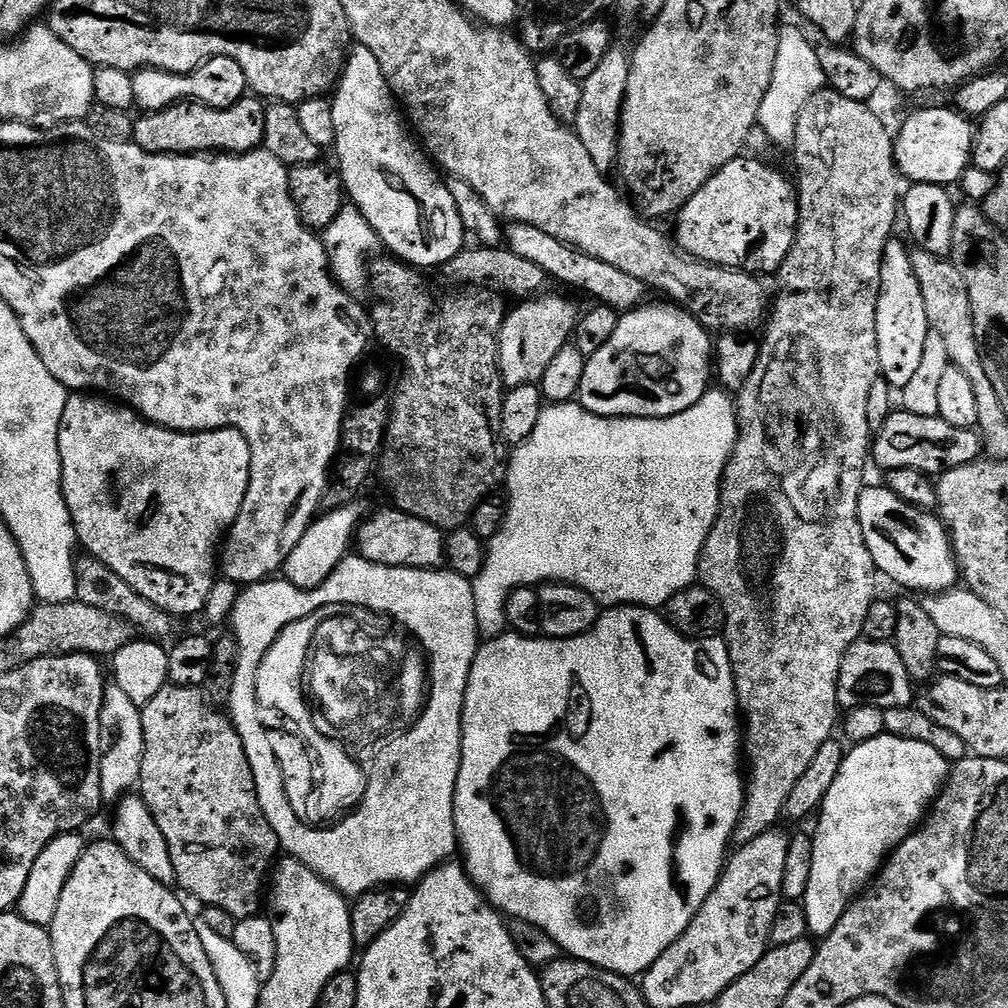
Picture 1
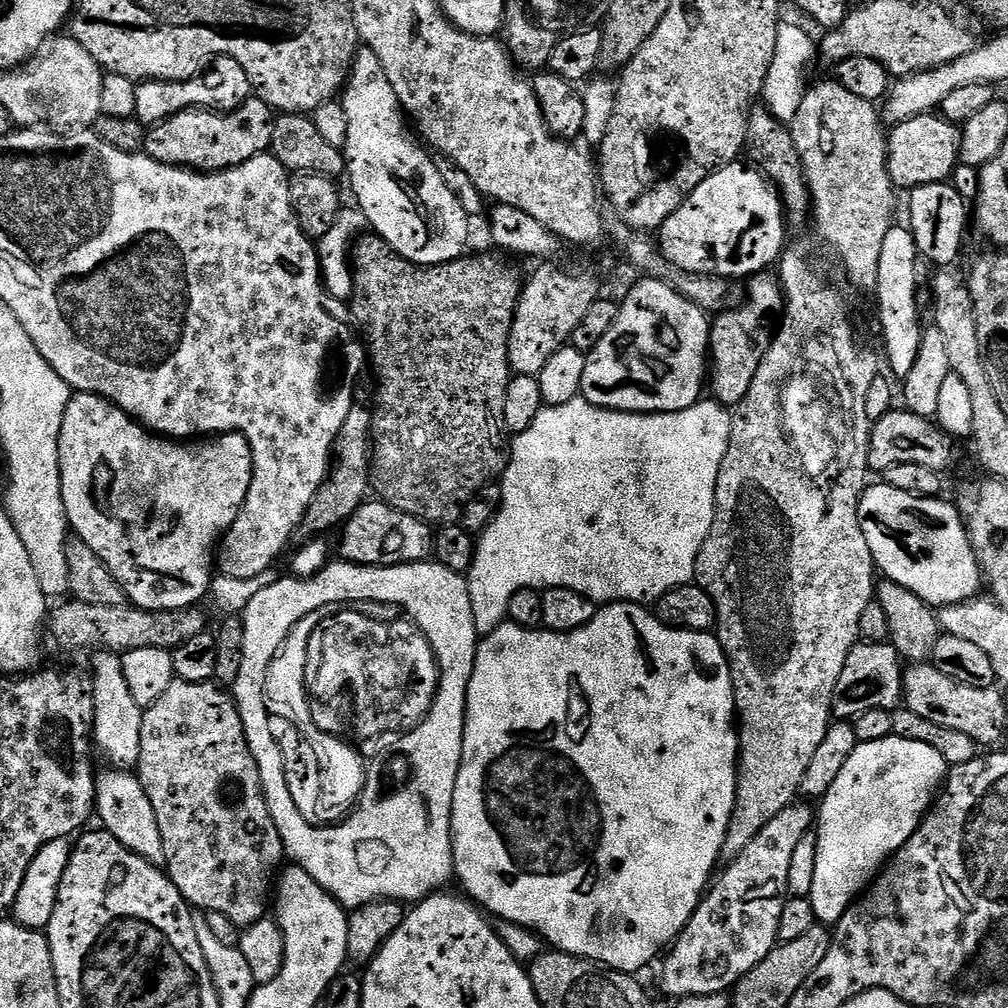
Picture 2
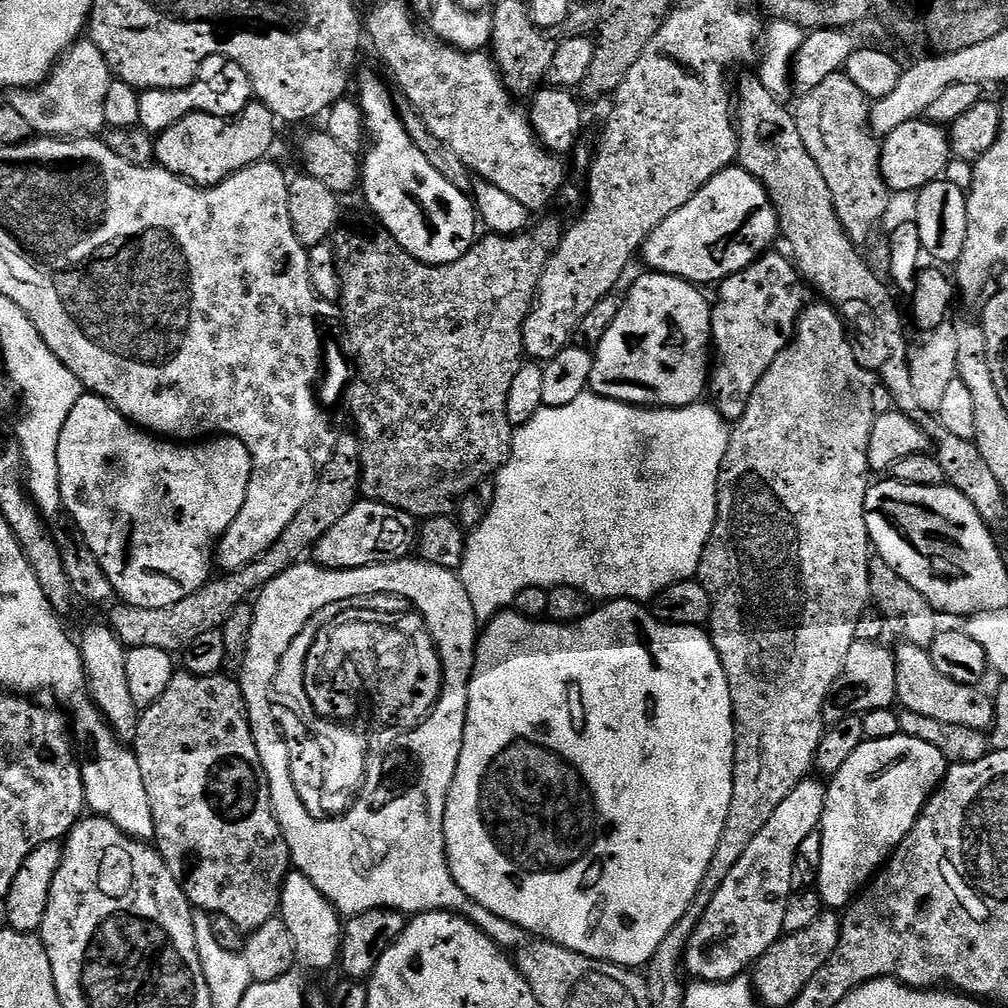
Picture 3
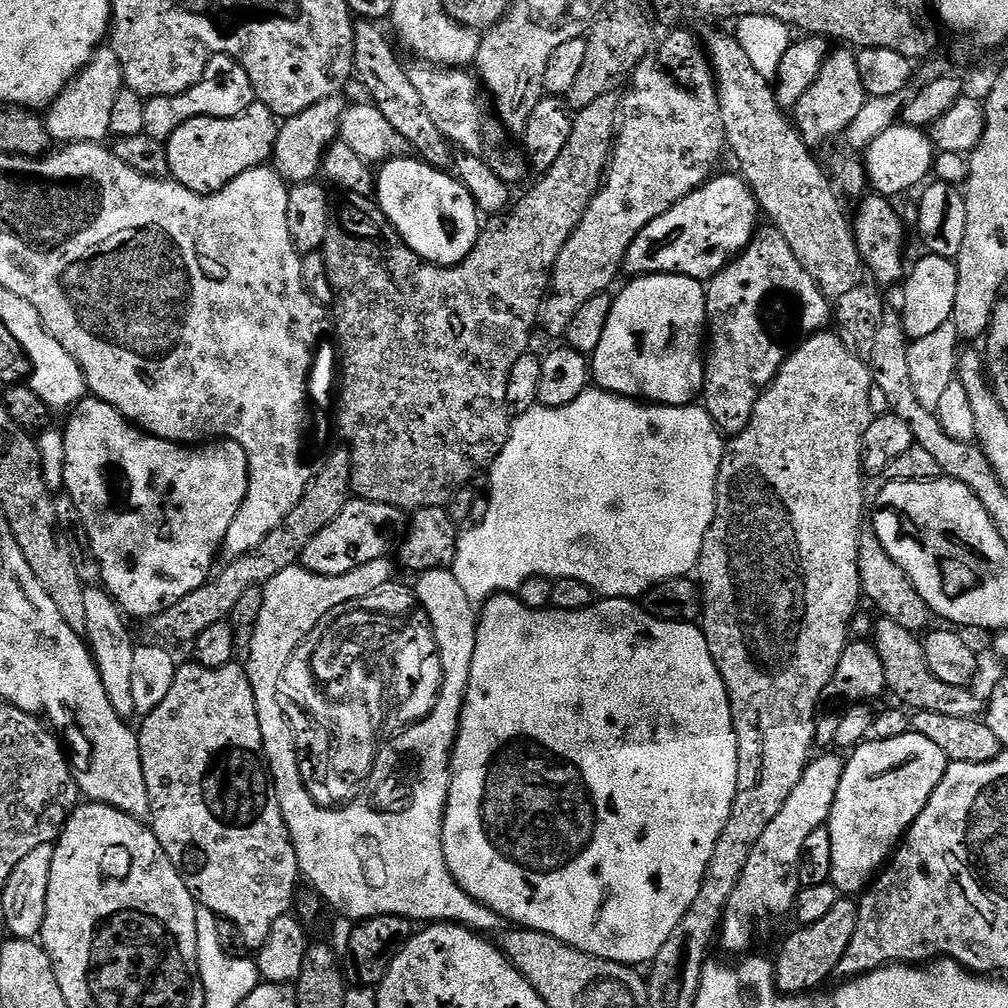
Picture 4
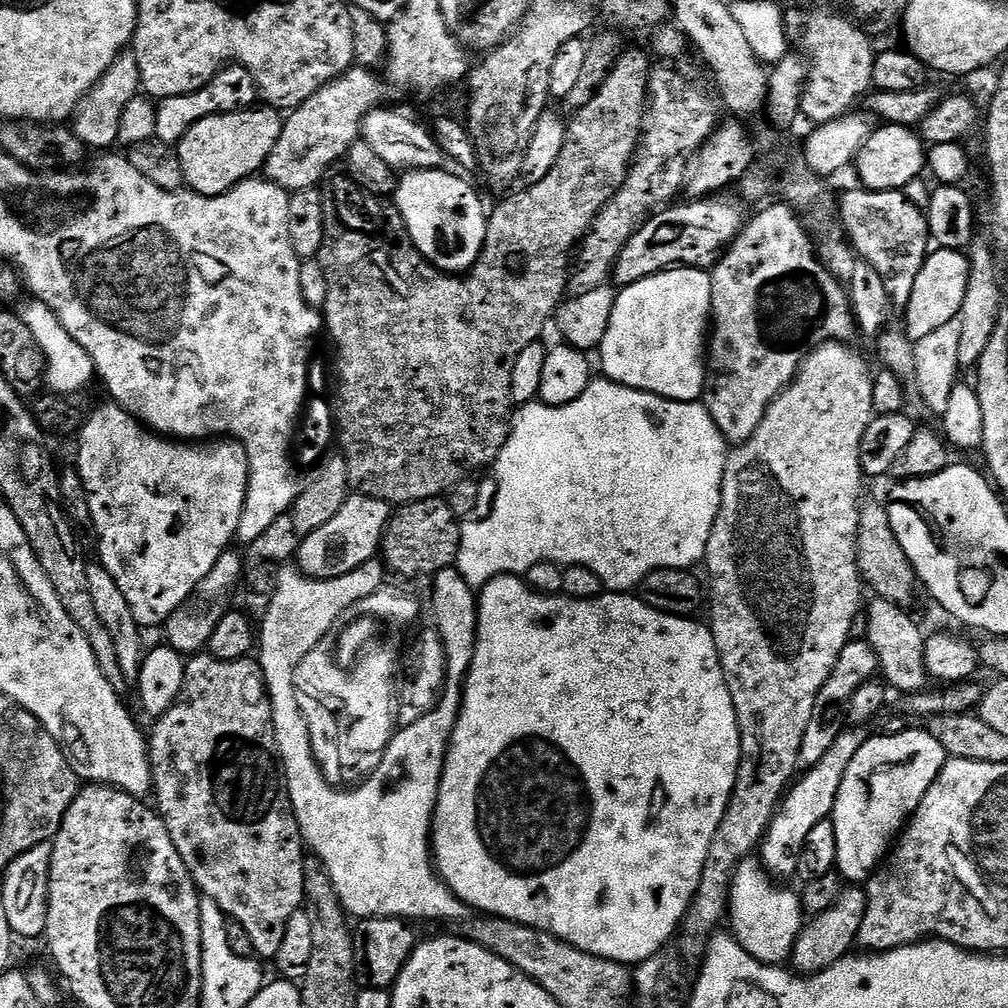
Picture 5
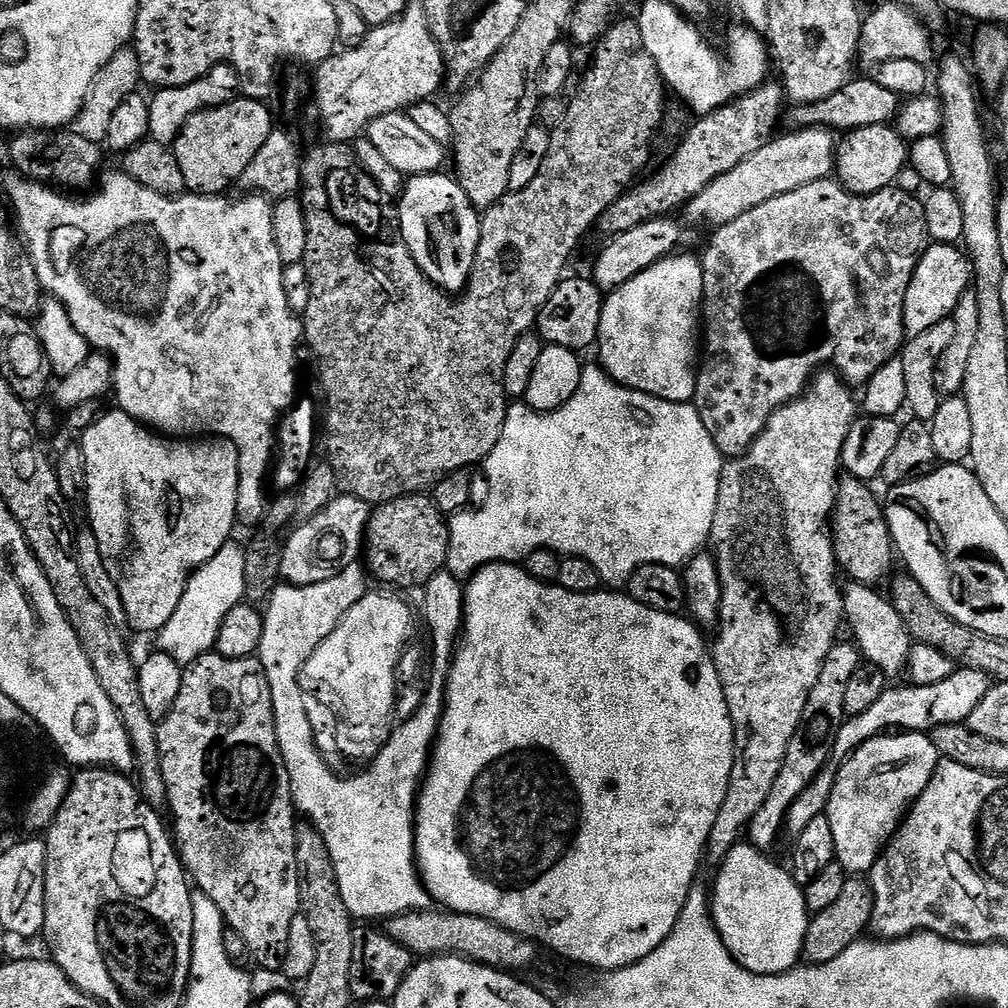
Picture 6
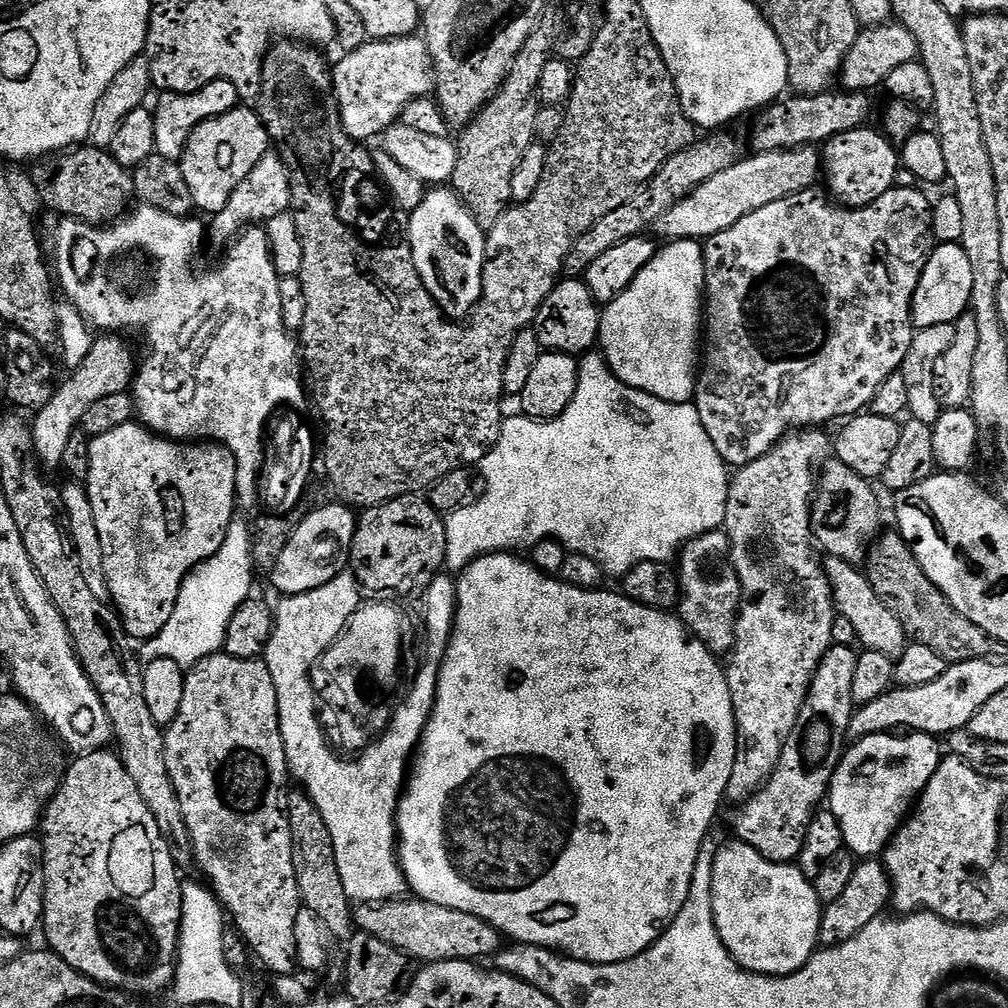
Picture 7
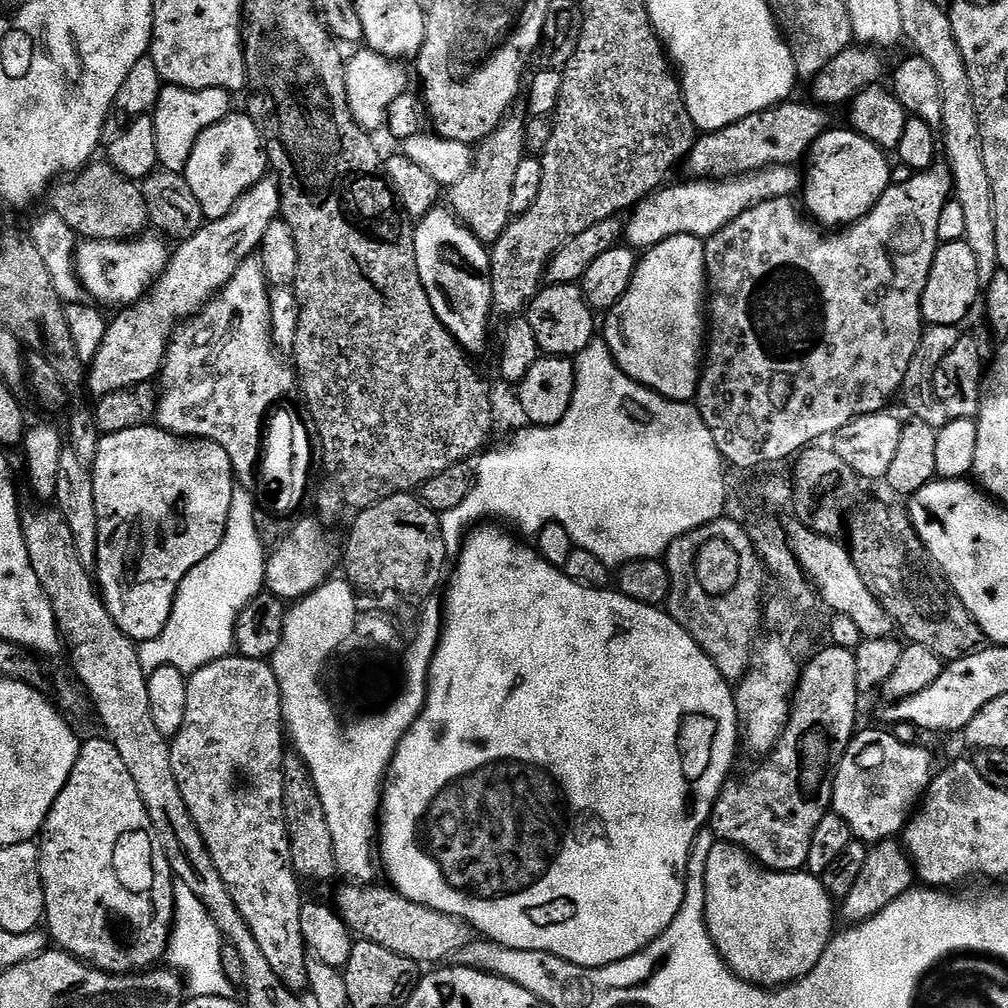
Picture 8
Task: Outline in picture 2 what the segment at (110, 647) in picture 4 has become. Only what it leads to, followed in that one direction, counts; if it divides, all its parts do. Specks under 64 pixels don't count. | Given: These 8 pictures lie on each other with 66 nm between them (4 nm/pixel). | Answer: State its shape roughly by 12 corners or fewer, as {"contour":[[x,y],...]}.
{"contour":[[97,651],[90,675],[94,744],[109,765],[140,762],[144,709],[123,659]]}

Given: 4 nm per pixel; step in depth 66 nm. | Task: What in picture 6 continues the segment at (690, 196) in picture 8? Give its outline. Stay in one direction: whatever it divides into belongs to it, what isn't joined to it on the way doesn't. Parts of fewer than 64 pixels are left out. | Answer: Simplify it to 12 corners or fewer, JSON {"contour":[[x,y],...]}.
{"contour":[[777,135],[686,205],[711,226],[829,179],[837,137]]}

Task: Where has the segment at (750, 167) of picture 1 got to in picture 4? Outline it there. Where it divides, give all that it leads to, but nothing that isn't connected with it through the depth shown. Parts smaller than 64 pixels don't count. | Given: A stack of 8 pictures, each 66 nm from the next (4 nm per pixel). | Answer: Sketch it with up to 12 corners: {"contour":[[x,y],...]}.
{"contour":[[713,175],[630,242],[623,271],[707,282],[762,220]]}

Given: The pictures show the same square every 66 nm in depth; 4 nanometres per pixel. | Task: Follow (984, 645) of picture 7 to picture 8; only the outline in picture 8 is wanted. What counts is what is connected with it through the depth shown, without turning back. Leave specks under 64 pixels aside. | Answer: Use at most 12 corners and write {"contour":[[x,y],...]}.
{"contour":[[863,504],[846,547],[903,639],[960,660],[984,631],[907,511]]}

